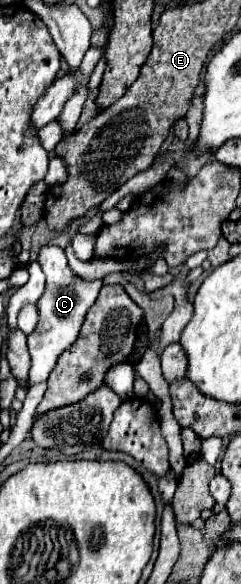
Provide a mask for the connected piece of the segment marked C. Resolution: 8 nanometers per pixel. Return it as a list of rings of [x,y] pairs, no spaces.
[[[57,245],[41,247],[37,261],[43,267],[43,273],[47,275],[47,283],[45,283],[43,295],[37,301],[39,323],[33,329],[33,333],[27,337],[27,345],[29,345],[29,353],[31,353],[31,371],[29,371],[31,385],[45,381],[49,377],[51,369],[55,369],[55,365],[57,365],[59,357],[65,353],[65,349],[69,349],[77,341],[81,325],[87,315],[87,309],[95,303],[99,289],[103,287],[101,279],[97,279],[93,283],[85,283],[83,279],[77,279],[77,275],[69,269],[65,251]]]

